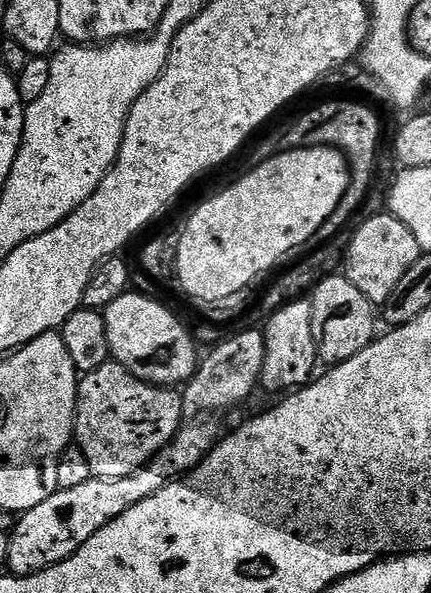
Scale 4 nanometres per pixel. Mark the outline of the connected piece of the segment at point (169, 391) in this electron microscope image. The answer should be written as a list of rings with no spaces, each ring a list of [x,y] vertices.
[[[109,361],[102,369],[87,372],[76,385],[76,422],[74,424],[74,443],[90,461],[93,479],[117,479],[130,477],[138,469],[145,467],[161,449],[175,437],[185,422],[181,392],[171,387],[155,387],[142,381],[122,366]]]

